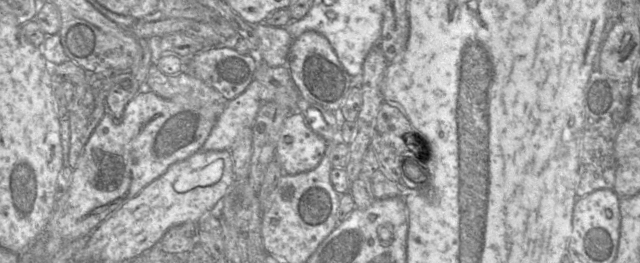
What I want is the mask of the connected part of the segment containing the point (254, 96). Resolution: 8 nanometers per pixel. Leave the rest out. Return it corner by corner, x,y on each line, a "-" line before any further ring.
253,79
242,94
229,101
223,113
218,117
201,150
230,150
241,131
253,127
262,105
259,92
260,84

